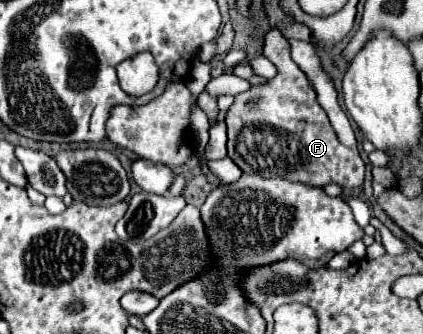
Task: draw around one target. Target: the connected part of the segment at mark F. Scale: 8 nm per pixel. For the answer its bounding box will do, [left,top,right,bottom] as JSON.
[227,30,365,188]

